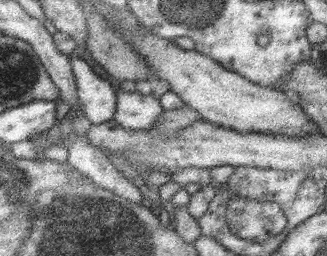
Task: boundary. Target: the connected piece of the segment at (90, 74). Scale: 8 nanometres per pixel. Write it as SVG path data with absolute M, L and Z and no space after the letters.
M71 57L71 62L84 115L93 124L114 120L118 109L118 93L112 83L102 79L96 70L88 65L88 61Z

